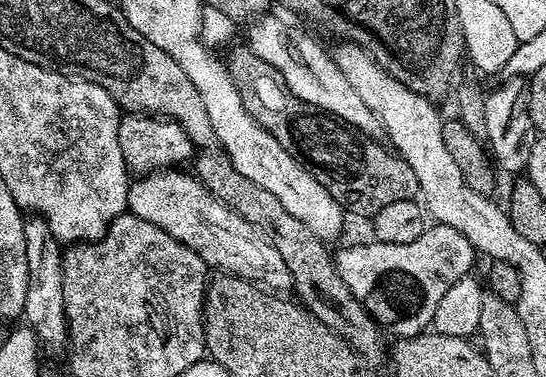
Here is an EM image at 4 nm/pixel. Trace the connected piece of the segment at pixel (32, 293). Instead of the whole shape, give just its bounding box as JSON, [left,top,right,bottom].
[22,216,69,350]

